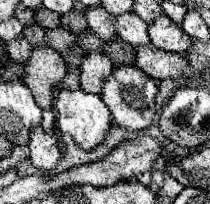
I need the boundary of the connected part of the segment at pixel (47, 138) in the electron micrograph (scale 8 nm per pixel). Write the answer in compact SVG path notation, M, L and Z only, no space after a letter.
M37 125L37 127L31 129L29 145L27 147L29 147L29 159L31 159L31 163L37 169L41 169L43 173L51 173L53 167L57 165L59 157L61 157L55 133L45 131L41 125Z

